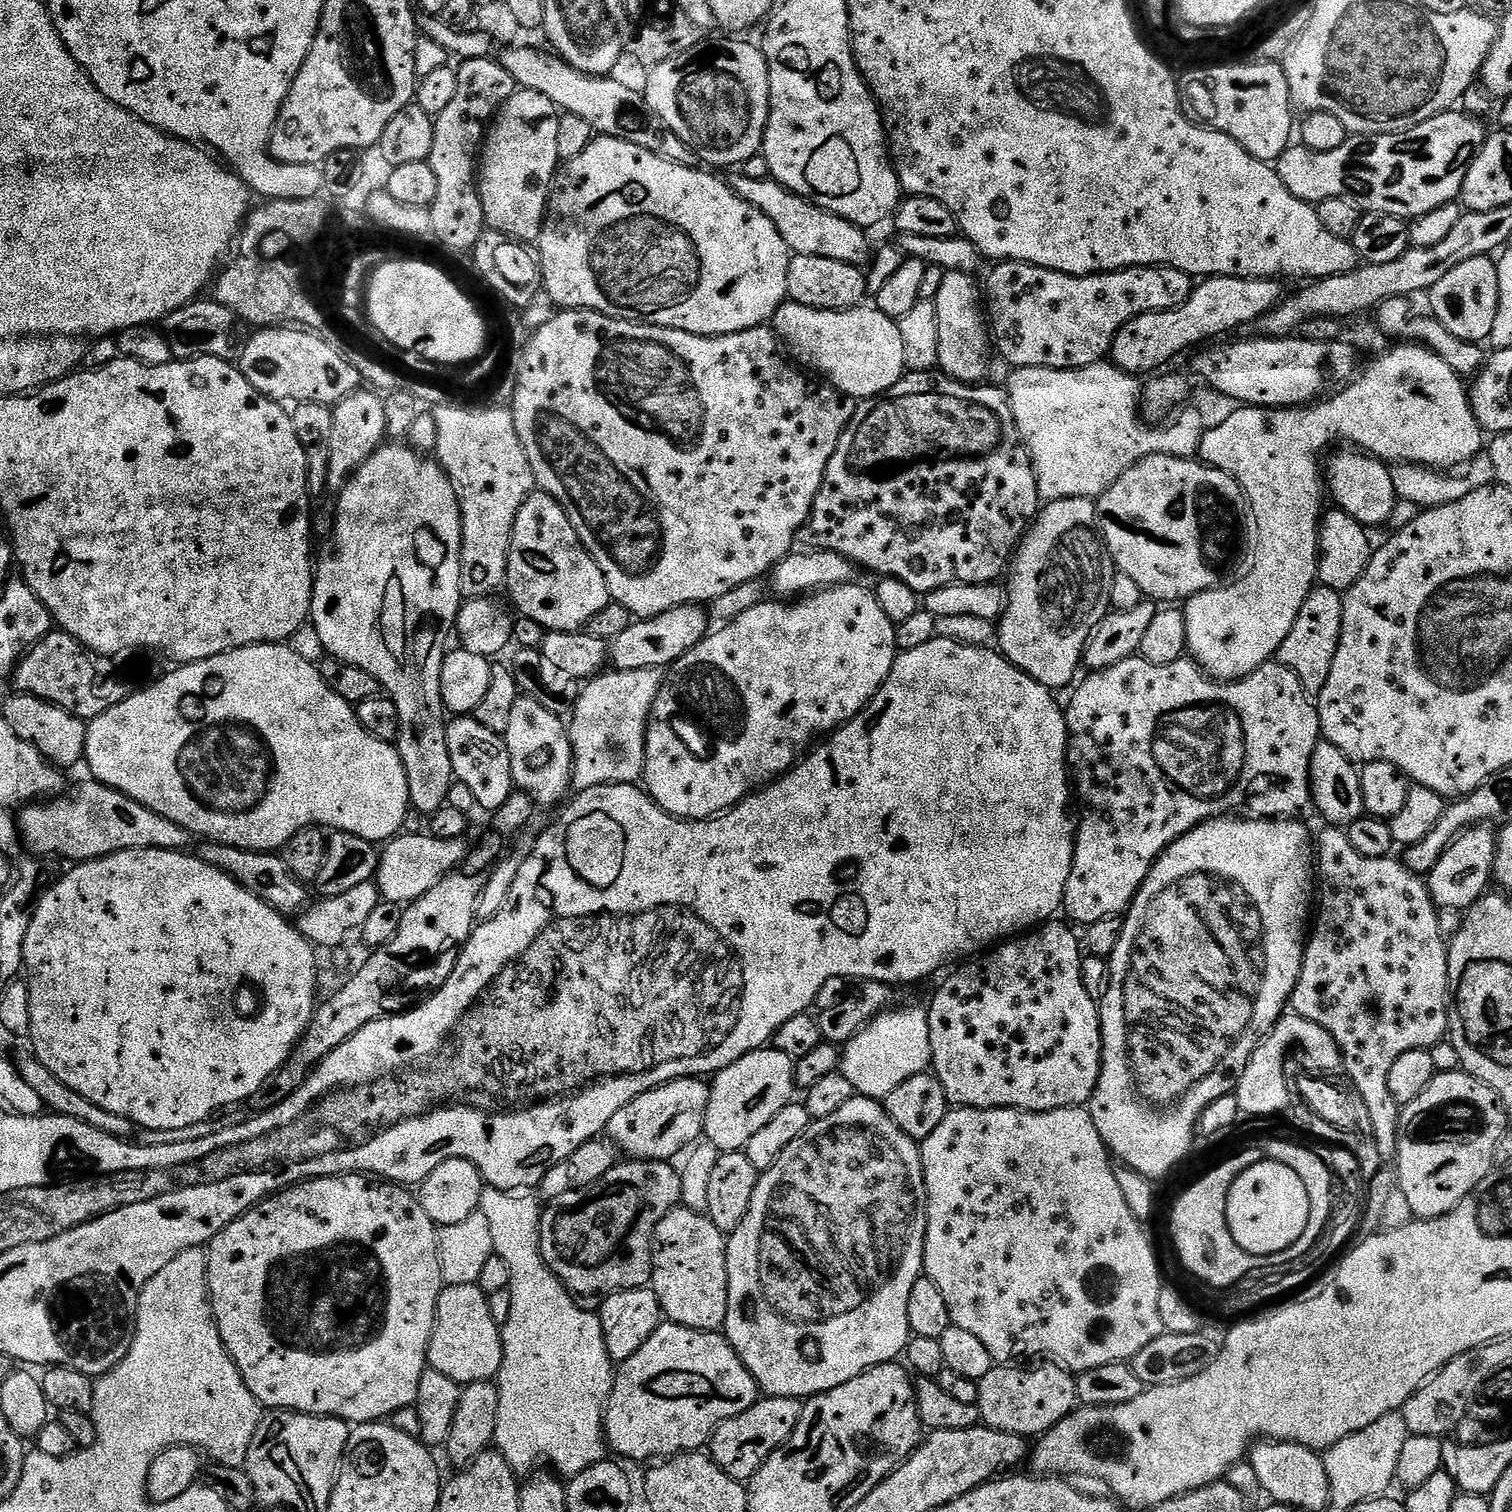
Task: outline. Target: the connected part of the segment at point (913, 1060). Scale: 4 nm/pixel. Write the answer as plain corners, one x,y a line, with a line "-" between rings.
893,1006
881,1016
876,1016
855,1036
843,1045
839,1071
847,1078
853,1093
883,1101
906,1078
932,1068
930,1050
930,1022
927,1007
899,1008

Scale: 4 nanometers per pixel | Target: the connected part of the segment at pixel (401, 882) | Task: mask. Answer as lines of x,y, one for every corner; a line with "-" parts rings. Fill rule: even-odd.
400,834
387,841
379,853
379,864
374,877
385,901
407,906
413,900
422,898
426,890
434,890
440,879
457,871
465,863
465,841
440,840
431,834

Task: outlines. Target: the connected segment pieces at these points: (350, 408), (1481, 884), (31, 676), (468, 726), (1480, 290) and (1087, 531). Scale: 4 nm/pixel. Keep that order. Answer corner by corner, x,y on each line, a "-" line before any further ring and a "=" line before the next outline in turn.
357,390
342,398
332,408
334,414
334,431
330,434
330,466
328,467
327,491
339,493
355,474
382,447
386,440
386,410
381,393
375,390
=
1477,826
1460,833
1456,841
1438,858
1438,866
1428,873
1426,883
1437,909
1467,910
1489,891
1496,871
1498,836
1491,827
=
53,630
21,656
14,669
15,691
44,700
47,704
74,714
80,720
91,722
96,716
101,716
106,710
113,708
117,702
115,695
103,696
99,692
100,672
96,669
95,662
97,663
84,645
79,644
73,636
=
456,718
448,724
446,746
450,750
452,775
474,793
477,809
485,808
488,814
496,812
514,791
510,754
503,736
486,730
486,726
474,718
=
1492,256
1469,258
1466,262
1454,266
1450,274
1445,274
1438,286
1427,293
1426,300
1430,315
1442,322
1454,338
1462,338
1471,344
1480,344
1491,337
1494,330
1494,318
1498,314
1498,270
1497,261
=
1086,498
1047,501
1037,512
1010,564
1004,613
994,632
995,639
1000,639
1000,655
1042,686
1053,690
1067,689
1077,679
1076,671
1081,671
1084,647
1088,645
1092,631
1110,611
1113,575
1110,557
1098,535
1095,503

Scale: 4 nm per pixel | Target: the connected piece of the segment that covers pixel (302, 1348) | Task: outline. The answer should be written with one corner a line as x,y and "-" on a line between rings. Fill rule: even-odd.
341,1174
339,1176
318,1176
314,1180
305,1180
299,1184
292,1185
282,1192
275,1193
260,1201
256,1207
251,1208
249,1212
245,1212
243,1216
239,1216
234,1222
230,1222
230,1226
223,1228
218,1235
206,1245
208,1254
208,1298
212,1301
212,1317
216,1319
216,1329
222,1338
224,1348
228,1351
228,1356
238,1366
238,1370
242,1374
242,1378
246,1382
246,1386
250,1390
250,1394
254,1394
254,1398
265,1409
283,1410
285,1412
304,1412
307,1416
336,1416
339,1420
348,1421
349,1425
370,1424
373,1422
387,1421
398,1410
403,1408
411,1408
415,1405
418,1398
418,1386
422,1382
422,1374
428,1368
428,1347
430,1346
430,1338
432,1331
436,1325
436,1307
438,1306
438,1298
440,1293
444,1291
446,1285
442,1278
442,1266
438,1262
438,1246
436,1238
438,1235
438,1226
430,1218
430,1214
426,1214
426,1210
422,1210
419,1199
415,1195
412,1196
407,1187
393,1184
390,1180
383,1178
373,1178
368,1174

